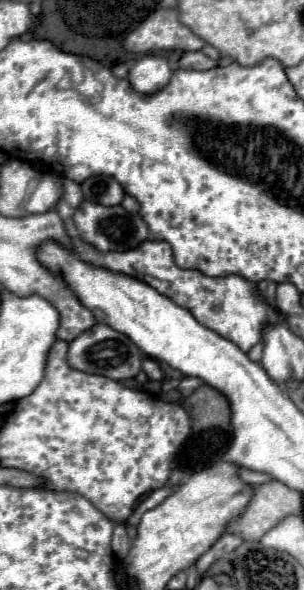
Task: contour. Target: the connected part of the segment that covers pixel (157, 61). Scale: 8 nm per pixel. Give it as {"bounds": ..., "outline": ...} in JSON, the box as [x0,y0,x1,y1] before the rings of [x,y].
{"bounds":[130,55,172,93],"outline":[[[144,55],[136,61],[136,65],[130,69],[130,85],[138,93],[154,93],[166,87],[166,83],[172,77],[172,69],[164,57],[158,55]]]}

